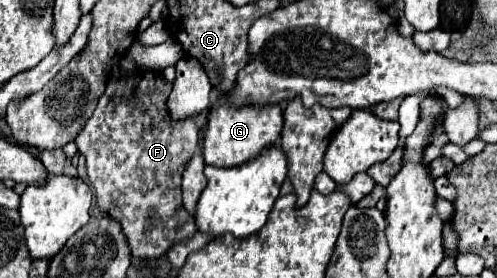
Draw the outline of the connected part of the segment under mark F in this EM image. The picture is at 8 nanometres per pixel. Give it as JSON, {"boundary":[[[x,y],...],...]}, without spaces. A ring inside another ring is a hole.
{"boundary":[[[137,70],[125,78],[109,78],[107,90],[99,98],[93,116],[85,130],[81,130],[81,136],[75,138],[79,154],[87,158],[87,174],[97,196],[97,206],[121,222],[133,256],[141,260],[157,260],[165,256],[173,244],[197,232],[195,220],[181,204],[181,174],[199,148],[199,128],[193,116],[183,120],[173,120],[169,116],[167,98],[171,90],[173,82],[165,80],[161,72]]]}

